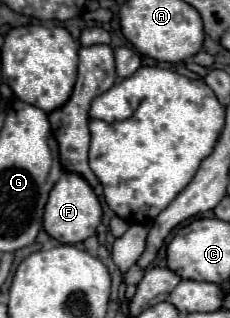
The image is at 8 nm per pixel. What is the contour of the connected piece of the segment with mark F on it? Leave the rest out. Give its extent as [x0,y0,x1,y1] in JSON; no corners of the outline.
[43,172,103,244]

